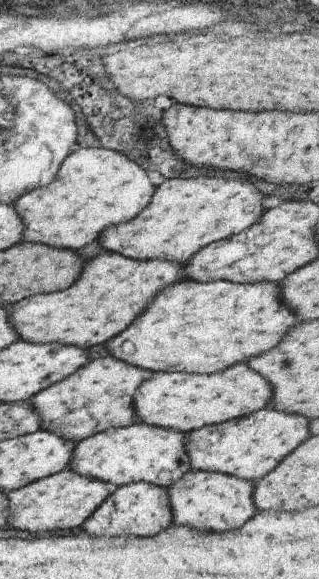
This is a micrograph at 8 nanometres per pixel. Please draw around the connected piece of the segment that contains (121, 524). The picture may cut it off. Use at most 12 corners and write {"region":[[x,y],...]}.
{"region":[[113,488],[88,535],[152,537],[173,524],[167,488]]}

